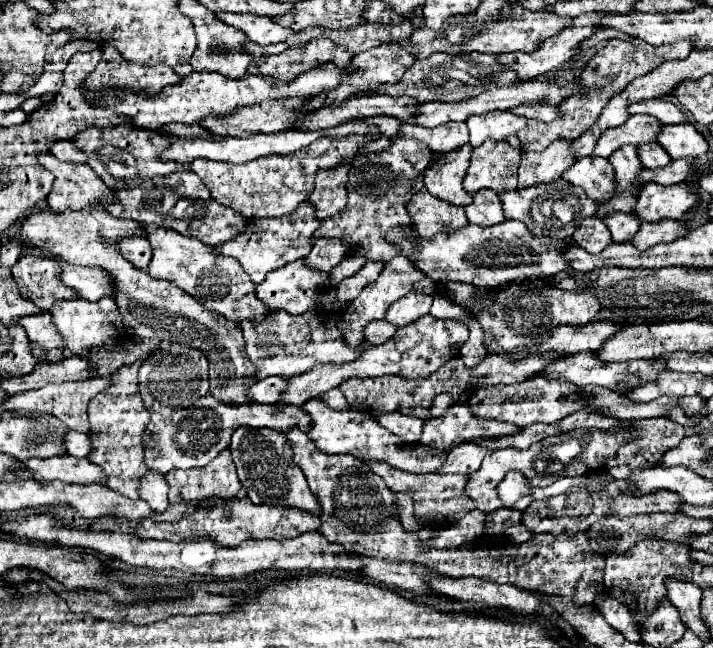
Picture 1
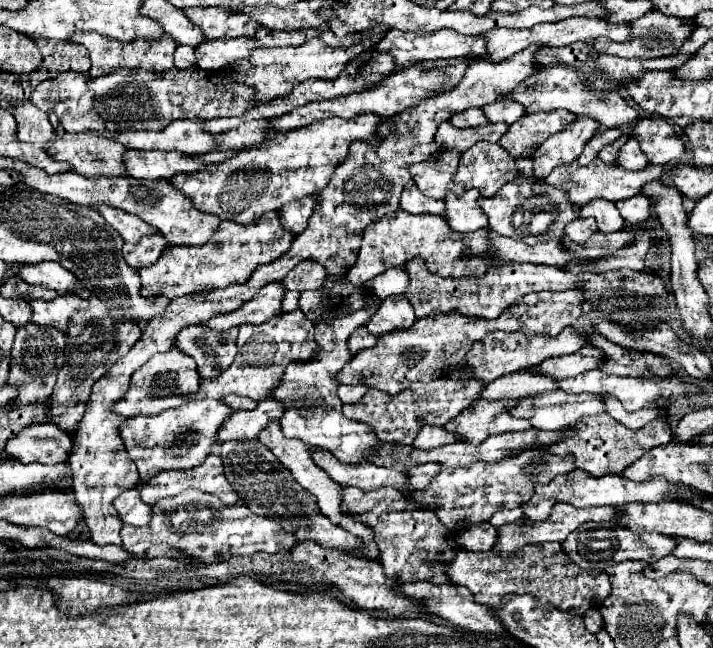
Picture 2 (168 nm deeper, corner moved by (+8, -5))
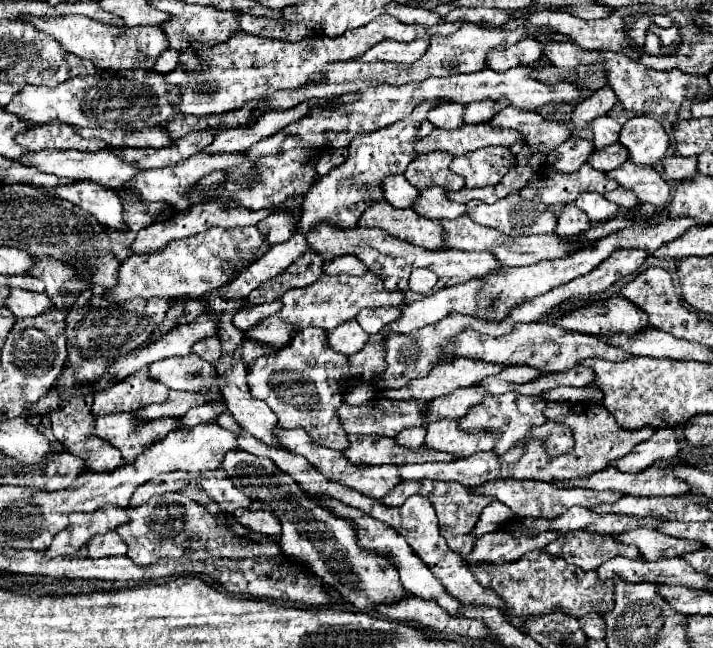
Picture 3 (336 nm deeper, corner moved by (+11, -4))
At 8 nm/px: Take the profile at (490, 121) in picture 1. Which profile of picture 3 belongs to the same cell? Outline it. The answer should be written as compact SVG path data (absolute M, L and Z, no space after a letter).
M440 103L434 107L432 113L428 113L428 121L438 129L456 129L464 125L462 111L464 105L460 103Z

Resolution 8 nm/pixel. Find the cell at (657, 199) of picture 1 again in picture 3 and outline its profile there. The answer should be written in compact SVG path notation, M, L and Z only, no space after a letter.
M618 187L616 191L608 193L608 195L606 195L606 199L614 201L622 211L624 211L624 209L634 209L634 207L638 205L636 195L632 195L632 191L628 191L628 189L624 189L624 187Z

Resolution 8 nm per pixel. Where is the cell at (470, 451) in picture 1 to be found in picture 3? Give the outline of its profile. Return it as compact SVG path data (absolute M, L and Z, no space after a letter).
M394 465L368 467L362 473L340 475L338 479L330 479L330 481L338 481L354 491L360 491L366 497L382 499L384 493L388 493L396 487L396 467Z

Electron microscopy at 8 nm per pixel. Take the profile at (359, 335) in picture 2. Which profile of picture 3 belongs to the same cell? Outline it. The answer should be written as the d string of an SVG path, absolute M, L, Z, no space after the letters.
M356 321L342 323L340 327L336 327L336 331L328 331L328 345L336 353L352 355L360 351L366 345L366 341L368 341L368 335Z

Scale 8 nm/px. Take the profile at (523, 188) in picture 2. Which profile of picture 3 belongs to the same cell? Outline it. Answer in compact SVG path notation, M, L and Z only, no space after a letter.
M518 193L496 201L494 205L484 205L482 201L468 201L468 217L476 223L494 227L504 235L542 235L554 233L556 223L552 223L552 211L544 205L534 205L520 199Z

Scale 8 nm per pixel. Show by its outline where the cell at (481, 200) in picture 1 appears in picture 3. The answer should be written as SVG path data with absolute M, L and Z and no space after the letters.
M428 187L420 191L420 203L416 203L414 211L424 215L426 219L458 219L466 215L466 207L462 203L454 203L446 197L442 187Z

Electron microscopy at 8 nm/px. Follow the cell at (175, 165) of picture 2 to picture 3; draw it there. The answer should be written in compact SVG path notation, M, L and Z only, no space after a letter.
M44 149L44 151L26 151L20 157L22 163L26 163L28 167L36 167L44 173L52 173L56 177L66 177L66 179L92 179L94 183L100 183L104 187L118 187L124 185L126 181L130 181L138 169L130 163L126 163L122 157L114 155L108 149L102 149L98 153L82 153L82 151L62 151L62 149Z

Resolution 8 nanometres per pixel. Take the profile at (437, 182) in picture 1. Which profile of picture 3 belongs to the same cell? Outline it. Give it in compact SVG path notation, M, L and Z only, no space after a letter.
M444 151L426 153L408 165L408 171L404 175L416 189L424 189L430 185L444 187L444 191L460 189L464 187L464 179L450 171L452 159L454 157Z

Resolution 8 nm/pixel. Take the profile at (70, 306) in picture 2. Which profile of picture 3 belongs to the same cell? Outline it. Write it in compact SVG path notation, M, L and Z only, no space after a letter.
M10 289L10 295L6 297L6 307L18 317L36 317L42 315L50 307L50 299L46 293L32 293L24 289Z

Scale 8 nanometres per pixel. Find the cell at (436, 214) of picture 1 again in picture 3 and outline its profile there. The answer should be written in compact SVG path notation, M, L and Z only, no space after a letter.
M388 175L380 187L384 187L384 201L392 207L414 207L418 199L418 189L412 187L404 175Z

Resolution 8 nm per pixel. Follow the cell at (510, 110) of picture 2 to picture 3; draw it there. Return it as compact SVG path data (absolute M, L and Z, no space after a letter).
M478 101L478 103L470 103L464 109L464 123L488 123L488 119L492 119L492 107L494 103L488 101Z

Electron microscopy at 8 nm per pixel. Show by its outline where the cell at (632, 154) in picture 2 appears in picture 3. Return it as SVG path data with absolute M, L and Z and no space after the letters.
M612 143L604 149L594 149L592 155L588 157L588 163L598 171L610 171L622 165L626 159L628 159L628 151L620 143Z

